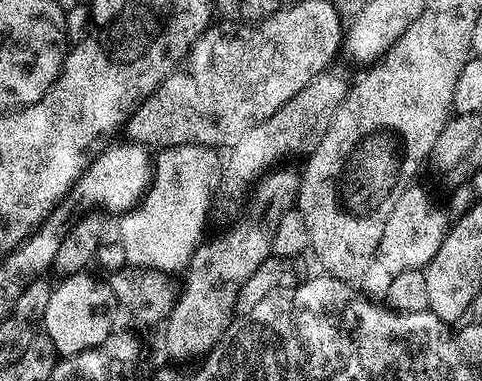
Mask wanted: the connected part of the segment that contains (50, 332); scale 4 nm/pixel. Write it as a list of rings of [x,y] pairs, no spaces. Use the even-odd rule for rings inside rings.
[[[88,273],[66,276],[55,287],[55,292],[47,299],[47,308],[43,311],[42,330],[47,340],[55,347],[59,357],[76,355],[85,349],[93,349],[103,343],[112,334],[111,319],[107,316],[107,306],[112,306],[110,286]]]

